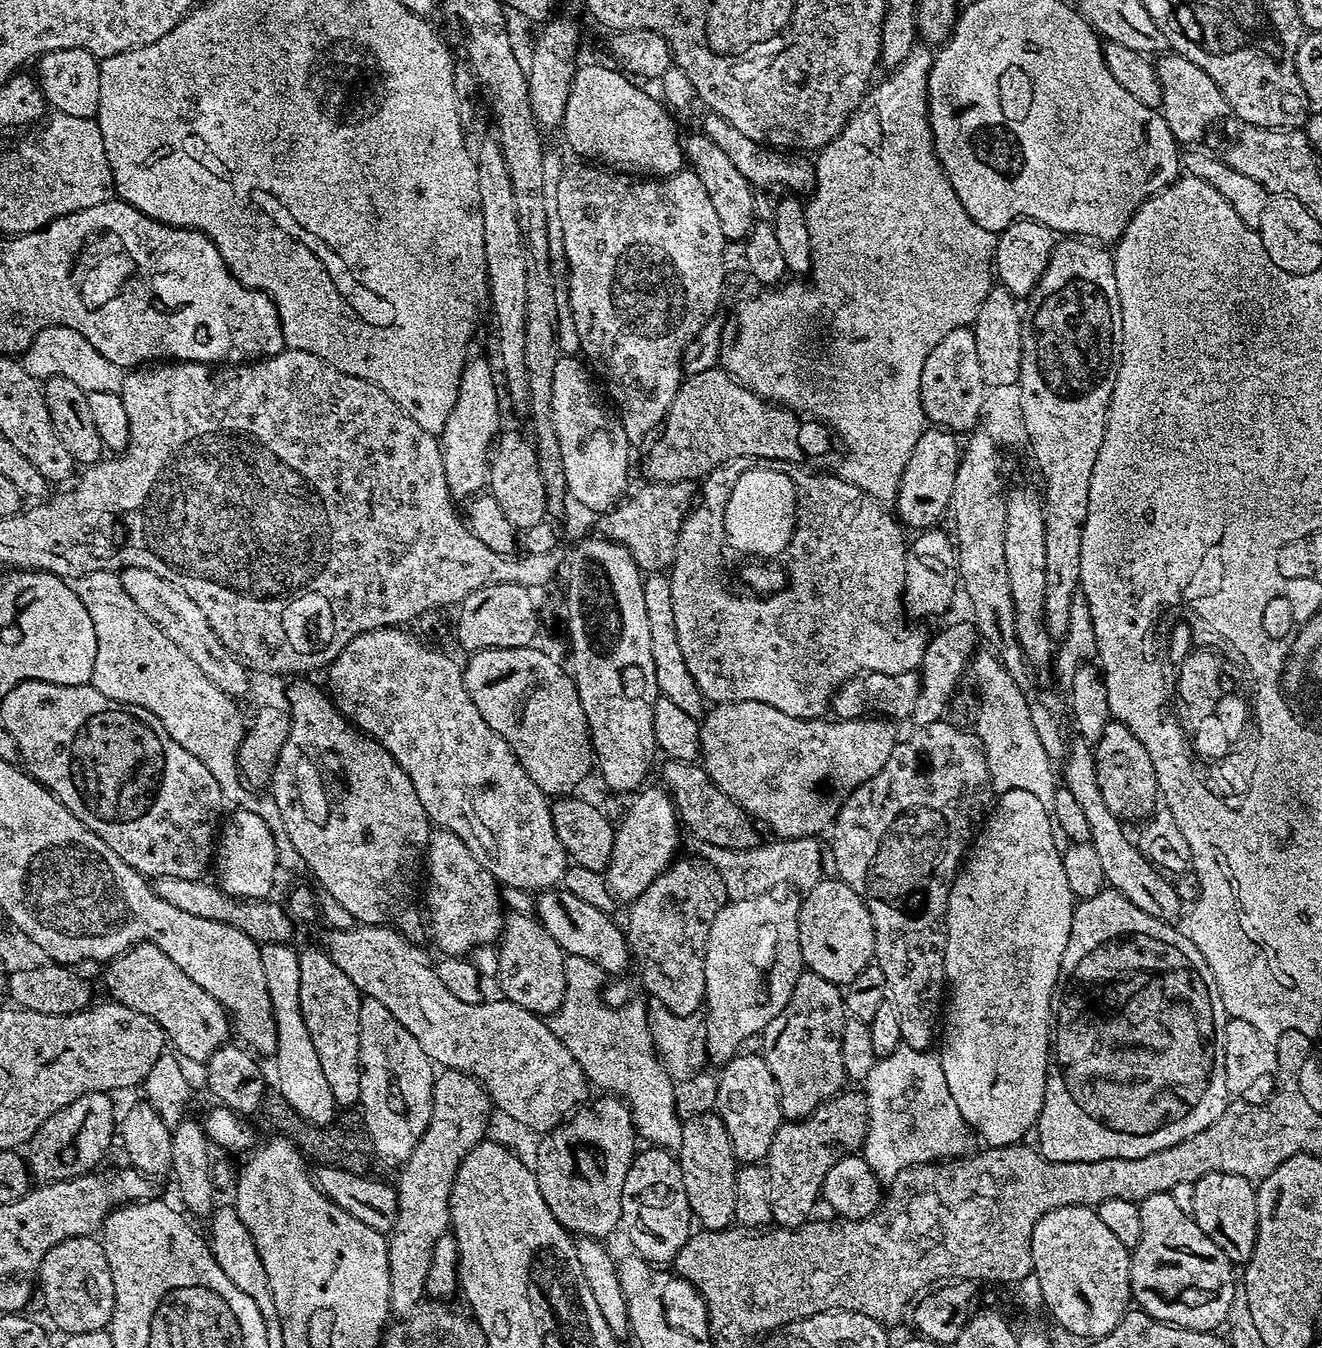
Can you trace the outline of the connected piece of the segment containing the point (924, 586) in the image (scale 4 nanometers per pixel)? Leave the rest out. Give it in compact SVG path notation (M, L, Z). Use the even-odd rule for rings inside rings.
M924 530L902 552L902 608L913 616L913 621L924 622L927 616L940 616L958 596L956 554L953 541L940 530Z

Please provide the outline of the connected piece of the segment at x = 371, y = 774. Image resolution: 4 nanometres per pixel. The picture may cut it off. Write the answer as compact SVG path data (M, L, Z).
M296 678L291 681L288 688L288 704L291 720L289 722L289 734L286 736L285 744L277 756L276 768L273 770L270 795L278 806L278 814L282 814L282 826L286 826L286 834L290 834L290 842L298 854L302 854L304 867L325 889L327 895L343 906L357 925L377 924L379 926L391 925L391 920L408 920L412 916L412 879L416 876L416 868L421 867L422 857L428 847L430 835L430 821L424 812L422 802L418 802L418 794L414 794L414 786L400 766L394 762L392 755L381 746L380 741L372 740L363 732L352 727L340 711L332 704L331 699L323 691L320 692L311 684L311 679Z

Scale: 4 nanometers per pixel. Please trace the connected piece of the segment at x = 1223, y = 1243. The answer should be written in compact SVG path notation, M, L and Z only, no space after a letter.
M1206 1174L1191 1185L1192 1204L1190 1215L1196 1219L1202 1234L1225 1252L1233 1265L1243 1266L1248 1263L1254 1250L1254 1242L1258 1234L1258 1214L1260 1206L1253 1181L1242 1178L1238 1174Z

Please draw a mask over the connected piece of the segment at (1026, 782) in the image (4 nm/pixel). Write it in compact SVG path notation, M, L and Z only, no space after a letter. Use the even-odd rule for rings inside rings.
M977 655L974 660L974 668L976 664L976 680L980 683L980 717L976 720L976 728L974 727L975 735L979 736L980 743L984 745L984 753L986 754L986 758L988 759L988 773L992 776L992 787L995 789L997 793L1005 792L1006 790L1026 790L1029 794L1037 794L1038 786L1036 786L1036 756L1038 757L1038 745L1036 742L1036 735L1034 734L1034 726L1030 722L1030 714L1028 713L1029 699L1024 698L1023 694L1020 693L1021 685L1017 683L1015 680L1011 680L1004 671L1003 668L1000 667L1000 661L993 658L991 655L988 656L980 656Z

